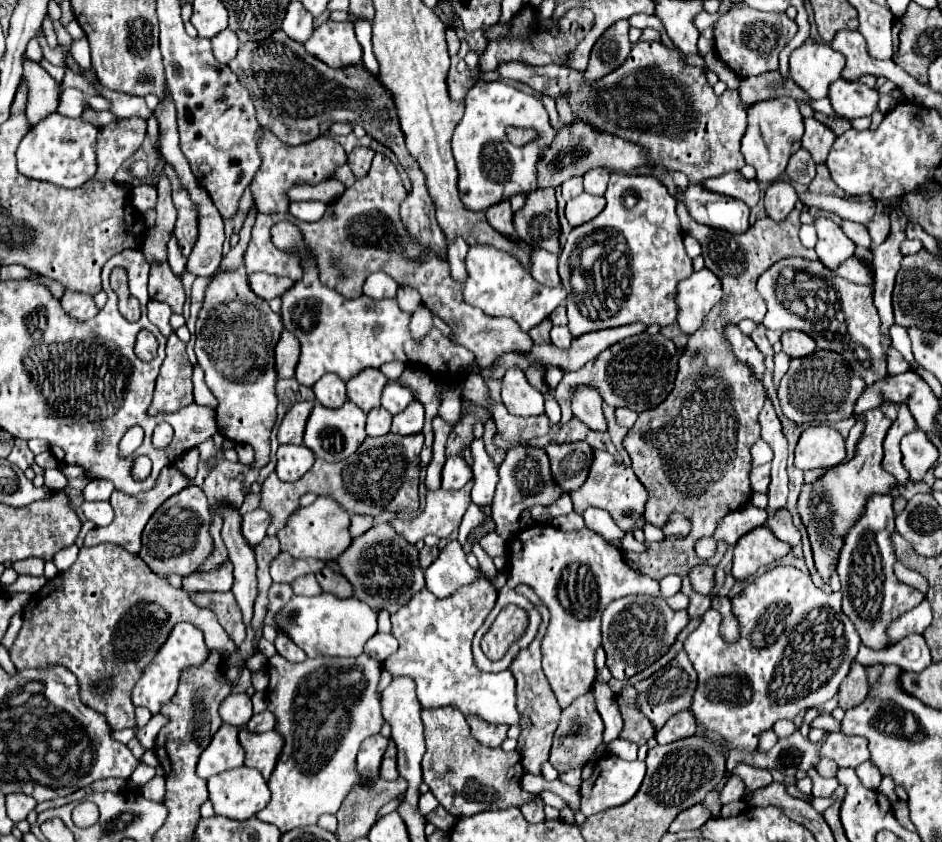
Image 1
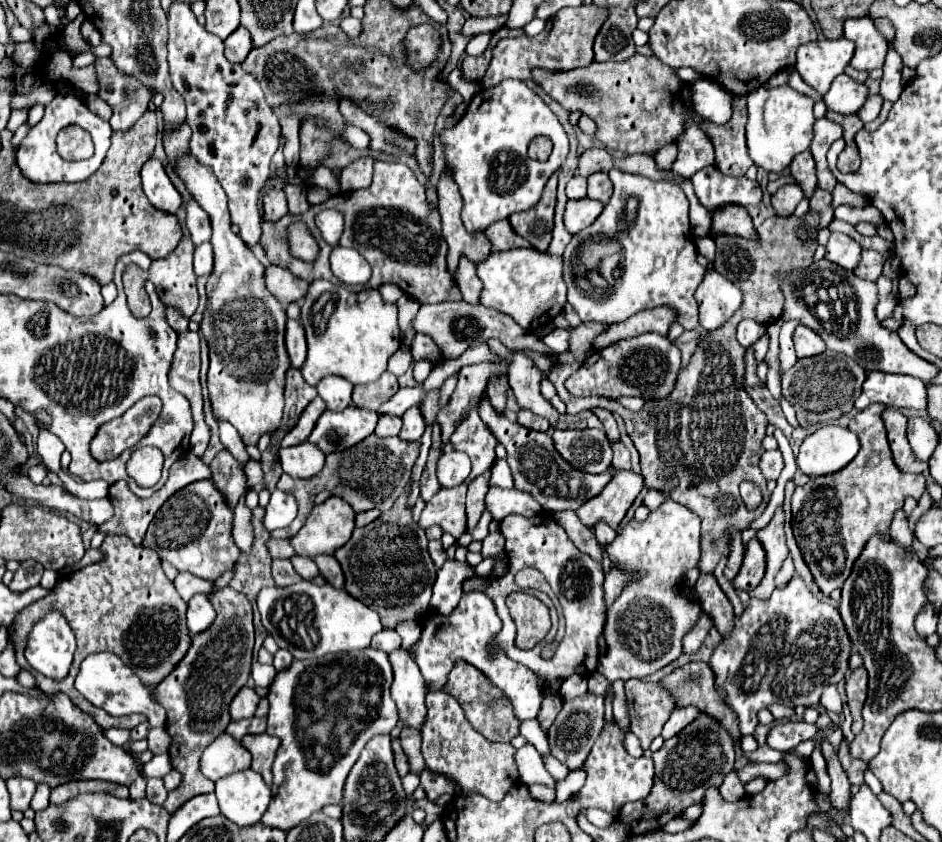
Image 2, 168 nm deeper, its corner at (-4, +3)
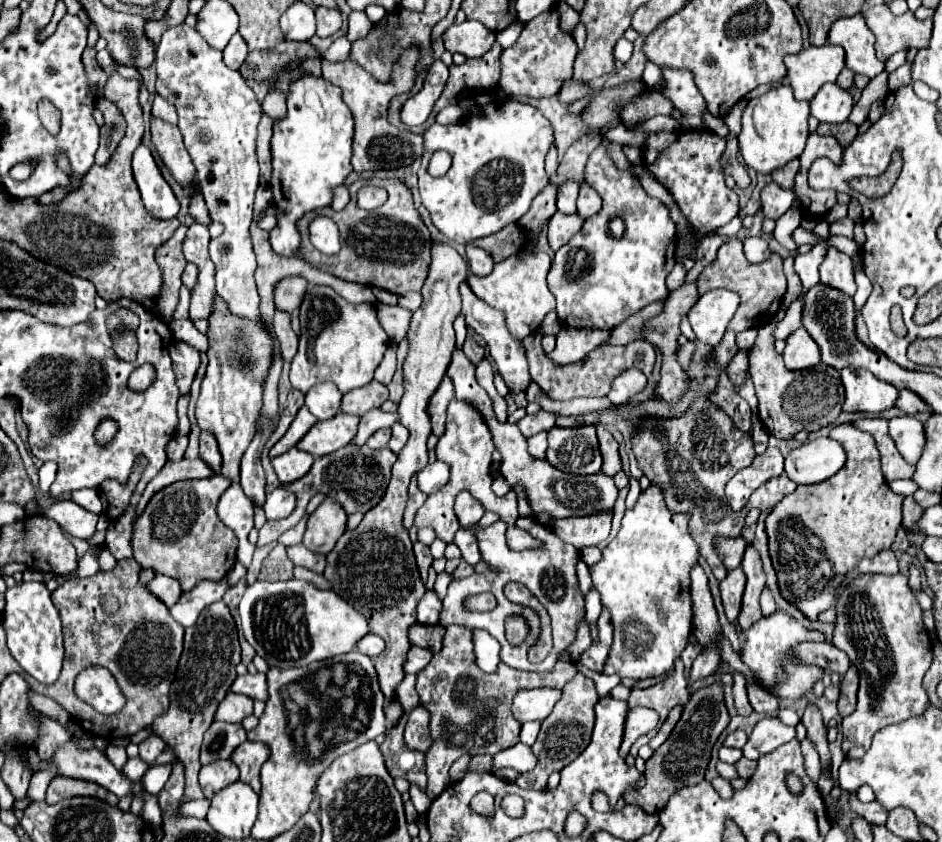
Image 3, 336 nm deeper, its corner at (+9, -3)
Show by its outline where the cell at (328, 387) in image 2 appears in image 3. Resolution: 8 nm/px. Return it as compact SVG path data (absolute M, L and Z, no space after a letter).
M323 382L313 386L307 394L305 394L305 406L313 412L313 416L317 416L319 420L329 420L333 418L341 408L341 392L337 390L337 386L333 382Z

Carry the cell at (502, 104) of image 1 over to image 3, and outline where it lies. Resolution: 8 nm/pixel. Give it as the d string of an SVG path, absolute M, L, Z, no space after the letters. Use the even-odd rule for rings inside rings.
M517 98L489 102L479 112L457 124L433 124L423 132L425 154L417 172L421 202L429 210L435 228L457 244L469 244L517 222L549 182L543 162L549 146L555 144L551 122L537 108ZM437 150L445 150L453 158L443 178L427 174L429 158Z

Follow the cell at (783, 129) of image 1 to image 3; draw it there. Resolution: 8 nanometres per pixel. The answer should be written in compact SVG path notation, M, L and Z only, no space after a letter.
M789 84L771 90L755 100L751 100L743 112L741 132L739 132L739 152L749 168L761 174L771 174L775 168L785 166L791 158L797 158L807 142L809 102L795 100Z

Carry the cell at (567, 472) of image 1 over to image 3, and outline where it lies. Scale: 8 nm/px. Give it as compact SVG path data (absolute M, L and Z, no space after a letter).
M595 426L551 428L547 460L563 472L597 474L601 470L601 454Z

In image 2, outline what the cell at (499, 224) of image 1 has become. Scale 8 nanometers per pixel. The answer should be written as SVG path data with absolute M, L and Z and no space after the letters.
M498 220L498 224L490 224L490 228L484 230L486 238L492 244L492 252L506 252L512 248L520 248L520 246L528 246L526 240L518 238L518 234L510 228L508 220Z

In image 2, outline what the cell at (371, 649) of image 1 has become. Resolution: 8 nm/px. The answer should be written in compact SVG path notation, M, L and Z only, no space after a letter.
M384 628L384 630L380 630L374 638L372 638L372 648L378 648L378 650L384 650L386 654L390 654L390 652L394 652L396 648L400 648L400 644L402 644L402 638L398 636L398 632L396 630L388 630L388 628Z

